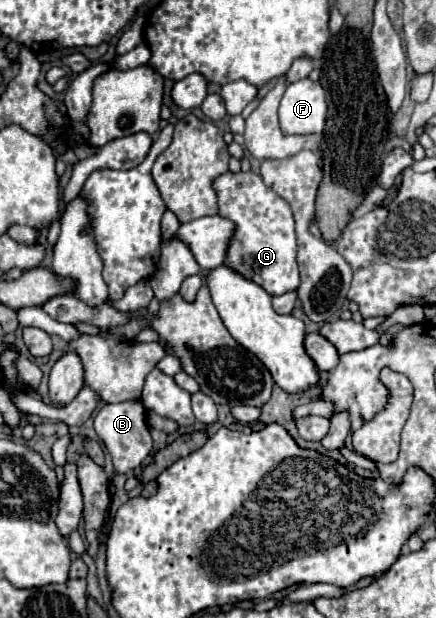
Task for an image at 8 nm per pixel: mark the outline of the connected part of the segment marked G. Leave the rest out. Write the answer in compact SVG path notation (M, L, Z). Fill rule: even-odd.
M224 172L220 176L214 178L212 182L216 196L218 196L218 214L226 220L234 222L234 234L228 242L226 248L226 266L232 268L234 272L242 274L244 278L256 282L258 286L262 286L268 294L276 296L276 294L284 294L288 290L296 290L300 286L300 278L298 278L298 264L296 264L296 220L292 214L290 204L278 196L272 188L268 188L260 174L256 172Z

